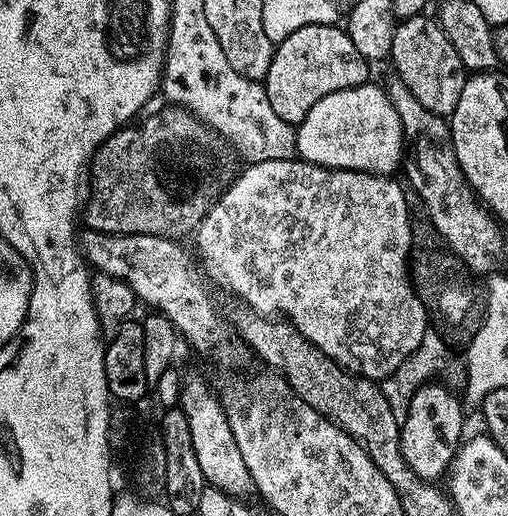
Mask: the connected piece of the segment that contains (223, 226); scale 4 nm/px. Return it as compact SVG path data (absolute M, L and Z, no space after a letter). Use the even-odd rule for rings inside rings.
M289 159L267 160L265 163L247 164L238 171L231 187L213 204L213 208L201 220L193 241L199 245L198 261L206 277L216 282L223 290L236 294L243 302L252 306L259 316L282 316L299 335L312 342L325 356L338 362L344 370L372 380L388 378L421 344L429 329L427 309L415 295L415 287L409 277L409 255L411 252L411 219L407 209L407 196L404 187L395 183L396 179L382 174L367 174L363 170L329 170L325 166L314 166L312 162Z

